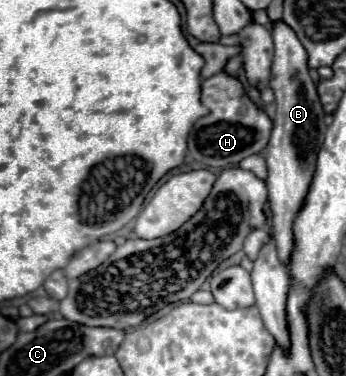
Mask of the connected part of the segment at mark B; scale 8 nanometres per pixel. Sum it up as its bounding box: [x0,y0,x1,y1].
[264,21,326,265]

